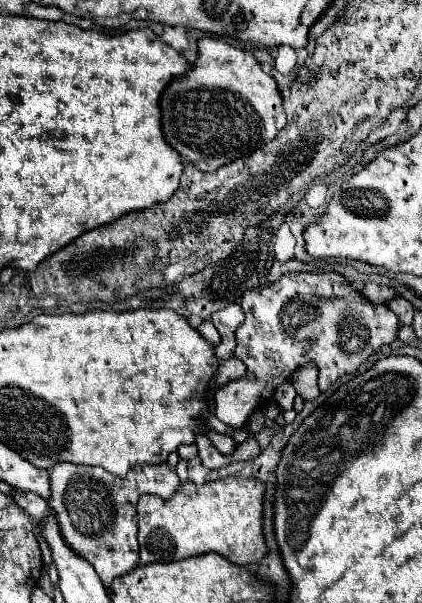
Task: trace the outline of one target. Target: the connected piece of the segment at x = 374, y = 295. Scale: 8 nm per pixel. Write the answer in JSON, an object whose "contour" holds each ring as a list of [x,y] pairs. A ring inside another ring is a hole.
{"contour":[[[367,283],[367,285],[363,285],[363,289],[359,293],[365,299],[369,299],[369,303],[385,303],[395,295],[395,291],[391,287],[379,285],[379,283]]]}

